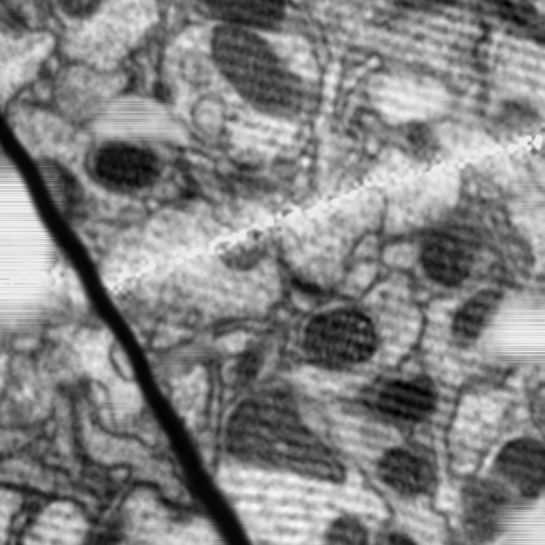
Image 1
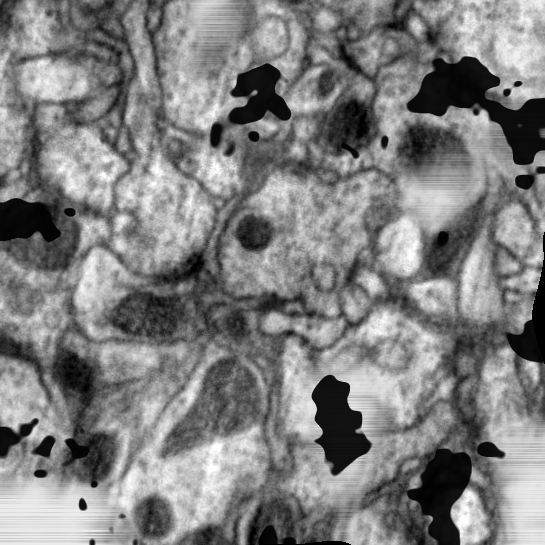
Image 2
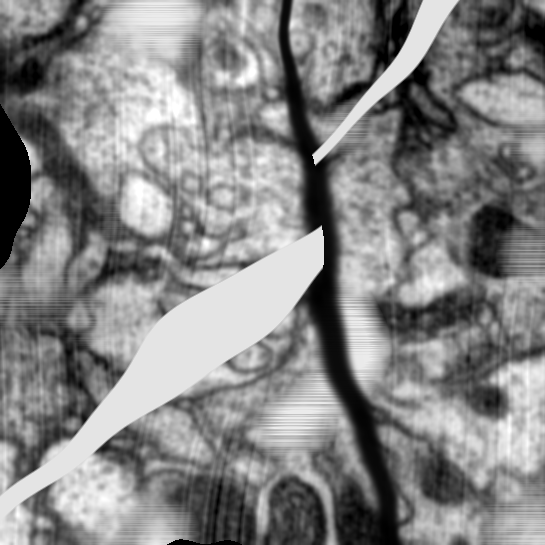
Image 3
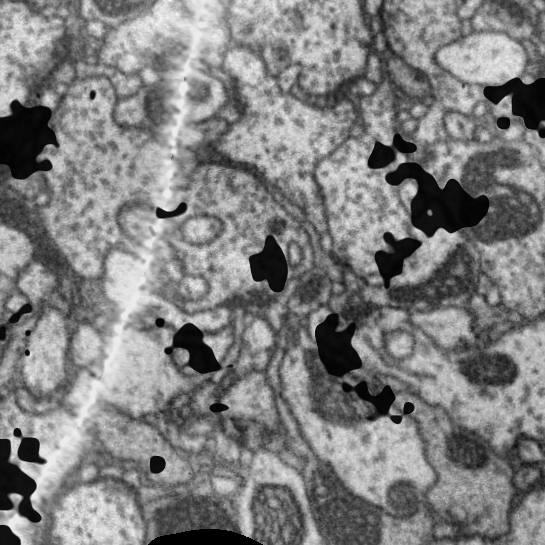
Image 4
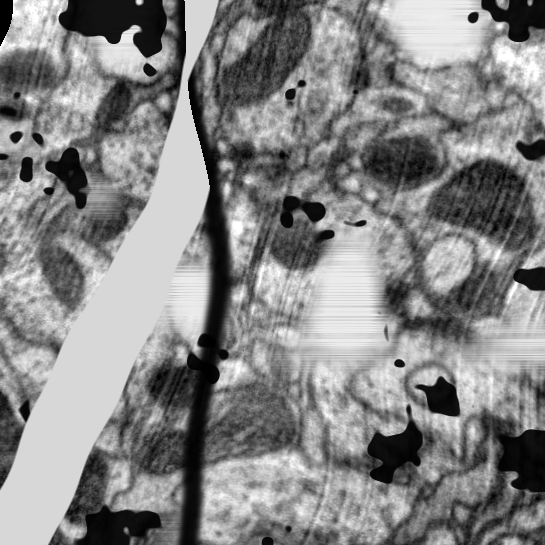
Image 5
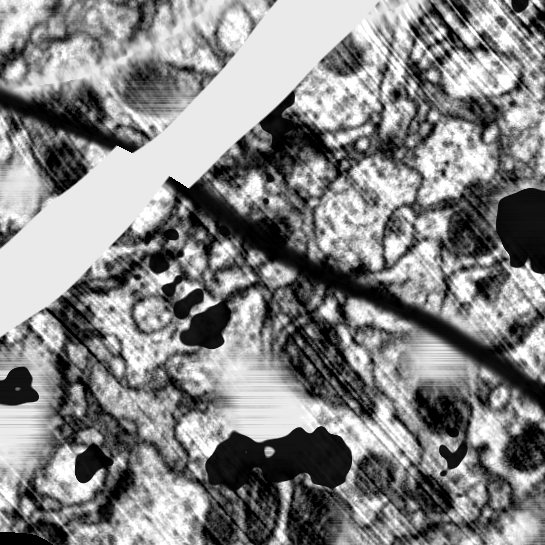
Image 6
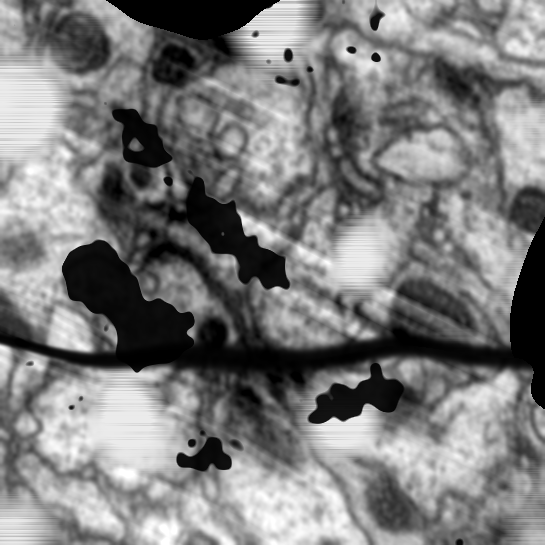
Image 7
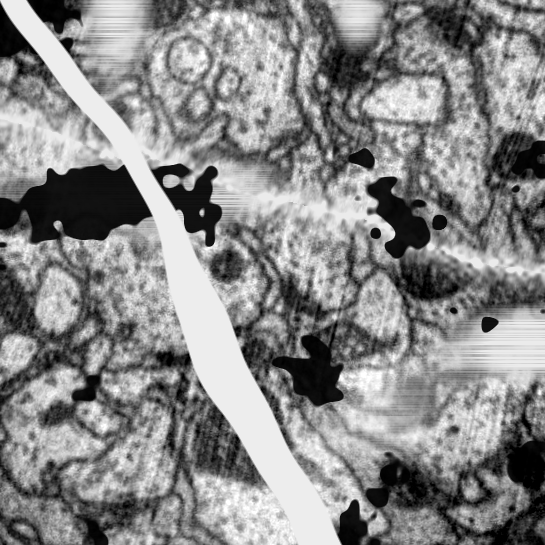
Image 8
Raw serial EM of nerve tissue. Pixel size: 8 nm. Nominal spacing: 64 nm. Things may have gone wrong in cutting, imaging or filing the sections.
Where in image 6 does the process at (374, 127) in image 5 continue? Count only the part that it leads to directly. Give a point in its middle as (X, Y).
(188, 84)

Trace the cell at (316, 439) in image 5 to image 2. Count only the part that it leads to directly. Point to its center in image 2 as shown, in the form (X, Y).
(279, 450)

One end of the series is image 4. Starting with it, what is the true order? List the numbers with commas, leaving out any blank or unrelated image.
4, 3, 7, 8, 2, 6, 1, 5

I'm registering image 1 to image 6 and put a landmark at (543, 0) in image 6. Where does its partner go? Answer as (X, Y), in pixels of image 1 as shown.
(478, 24)

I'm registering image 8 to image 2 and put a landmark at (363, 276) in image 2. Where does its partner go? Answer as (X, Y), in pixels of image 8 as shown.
(88, 328)

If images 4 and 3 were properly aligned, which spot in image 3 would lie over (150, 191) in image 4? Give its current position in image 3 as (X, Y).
(178, 128)

